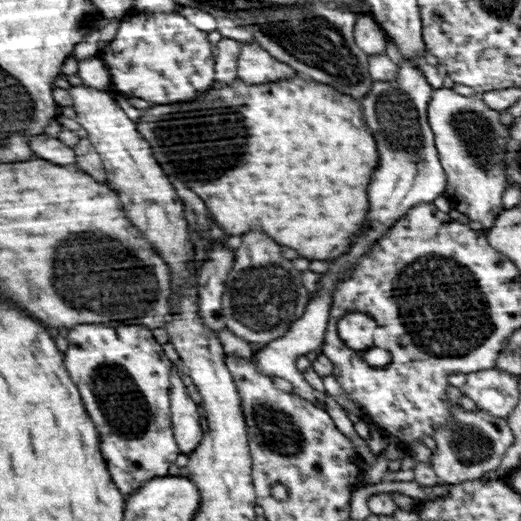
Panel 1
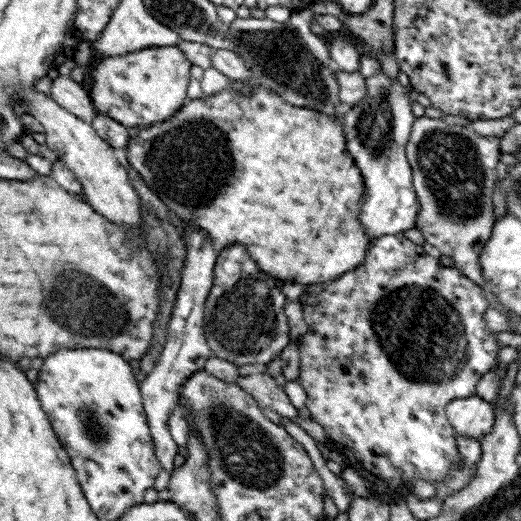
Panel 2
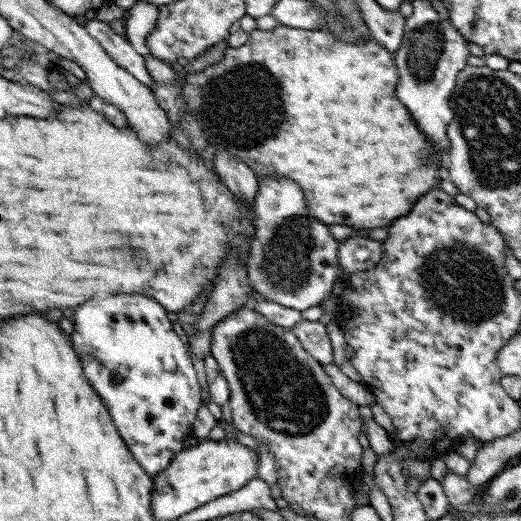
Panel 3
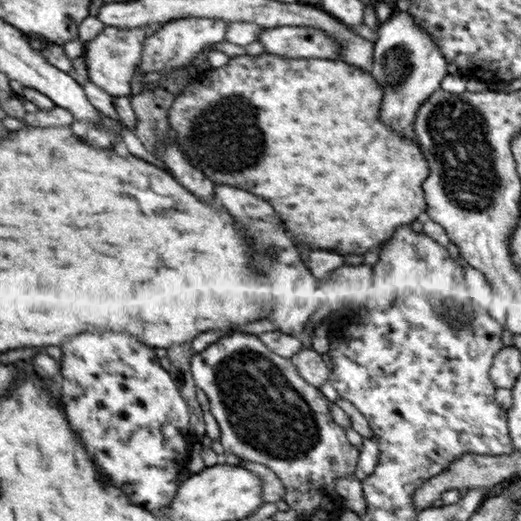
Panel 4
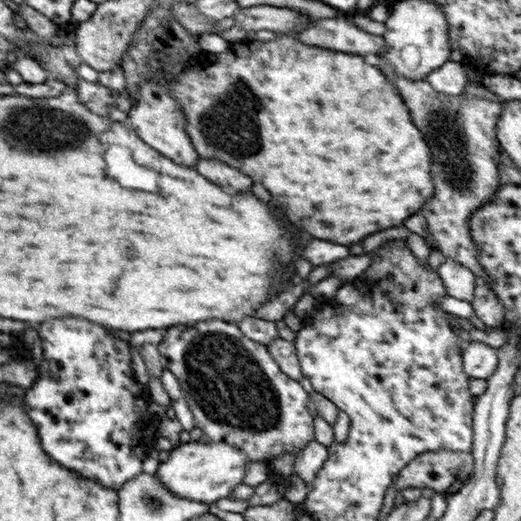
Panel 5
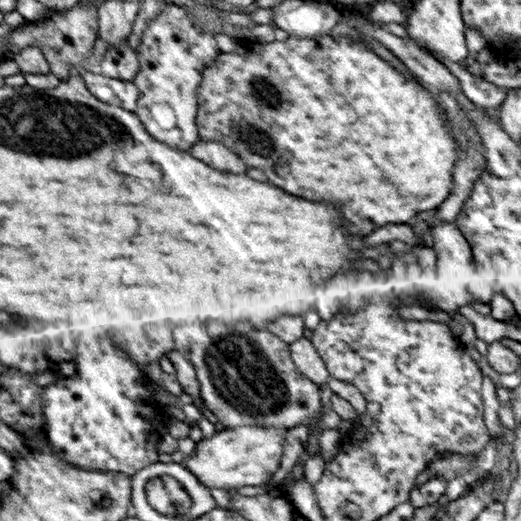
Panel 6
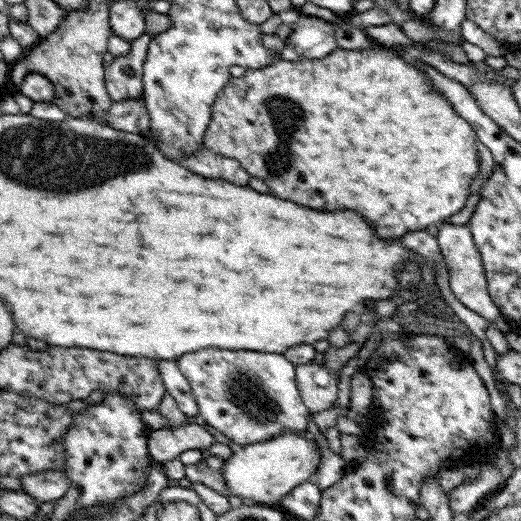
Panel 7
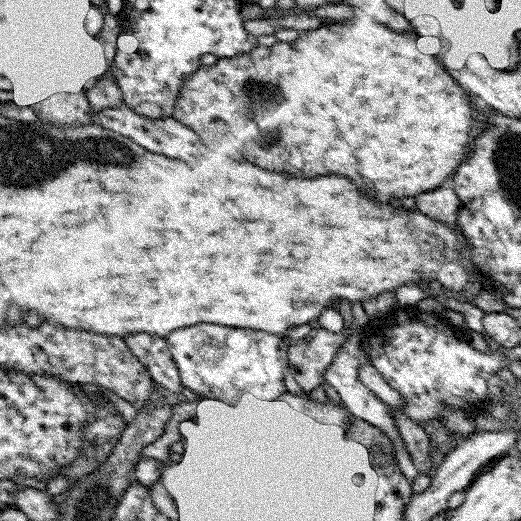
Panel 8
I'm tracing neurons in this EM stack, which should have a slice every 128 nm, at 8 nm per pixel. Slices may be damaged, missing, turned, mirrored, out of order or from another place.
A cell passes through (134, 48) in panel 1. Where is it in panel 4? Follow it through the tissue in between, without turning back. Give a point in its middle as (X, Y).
(174, 45)

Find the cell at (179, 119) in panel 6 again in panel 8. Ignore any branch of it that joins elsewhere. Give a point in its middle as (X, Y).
(171, 19)

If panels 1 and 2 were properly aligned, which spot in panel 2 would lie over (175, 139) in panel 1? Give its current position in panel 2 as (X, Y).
(153, 165)

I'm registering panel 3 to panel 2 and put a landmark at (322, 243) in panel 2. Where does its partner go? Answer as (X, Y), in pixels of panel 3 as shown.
(365, 190)

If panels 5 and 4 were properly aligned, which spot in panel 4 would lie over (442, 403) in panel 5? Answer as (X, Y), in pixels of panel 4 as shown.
(473, 410)

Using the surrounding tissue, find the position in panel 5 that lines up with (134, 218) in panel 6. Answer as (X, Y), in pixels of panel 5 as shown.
(128, 223)

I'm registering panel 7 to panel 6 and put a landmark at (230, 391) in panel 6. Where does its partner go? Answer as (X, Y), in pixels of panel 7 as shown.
(237, 413)

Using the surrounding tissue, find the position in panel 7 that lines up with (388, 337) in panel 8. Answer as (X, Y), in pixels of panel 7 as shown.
(399, 366)

